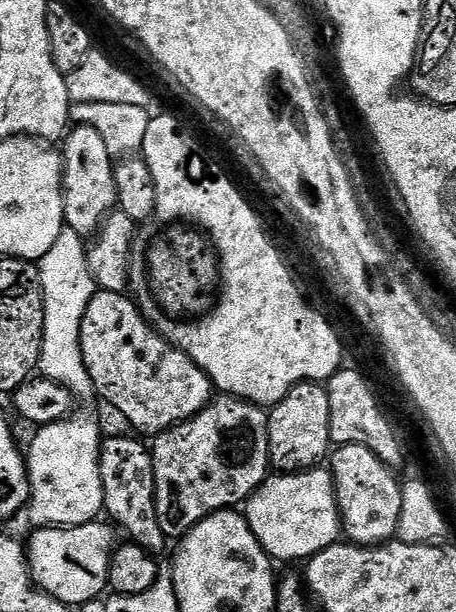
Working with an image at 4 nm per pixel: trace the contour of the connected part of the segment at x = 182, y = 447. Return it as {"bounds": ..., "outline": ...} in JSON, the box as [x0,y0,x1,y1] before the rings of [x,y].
{"bounds":[152,395,271,539],"outline":[[[218,395],[211,400],[210,404],[205,405],[202,410],[194,417],[189,417],[187,421],[180,421],[173,425],[168,431],[157,434],[153,438],[152,456],[154,459],[154,494],[156,495],[156,519],[160,519],[160,531],[164,531],[167,539],[181,539],[185,537],[186,532],[196,523],[200,523],[209,513],[217,509],[234,509],[249,501],[255,491],[266,480],[271,472],[270,456],[268,455],[268,413],[261,405],[254,405],[251,401],[244,401],[241,397],[232,397],[229,395]]]}

